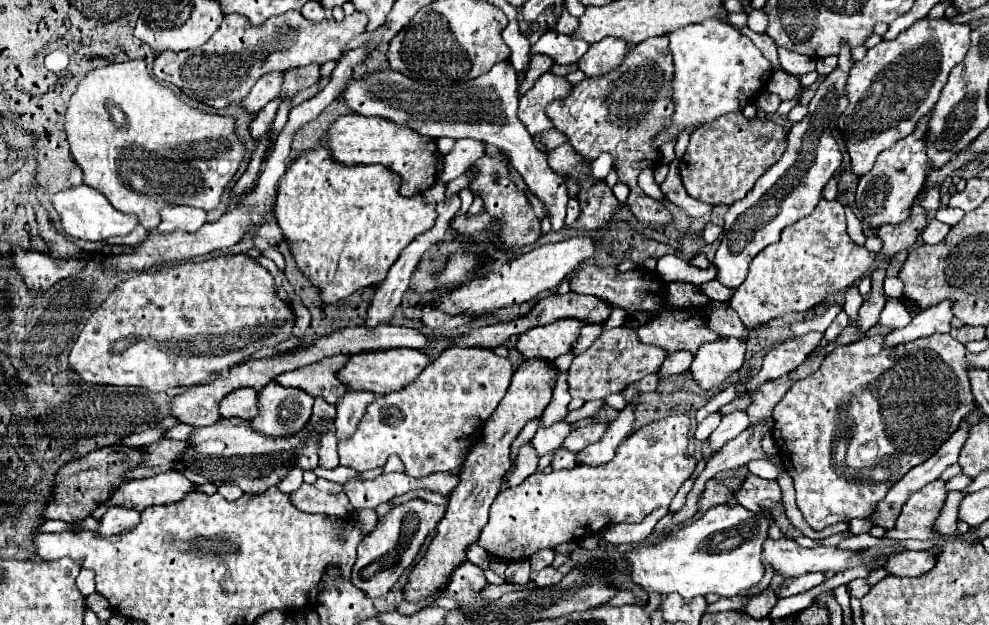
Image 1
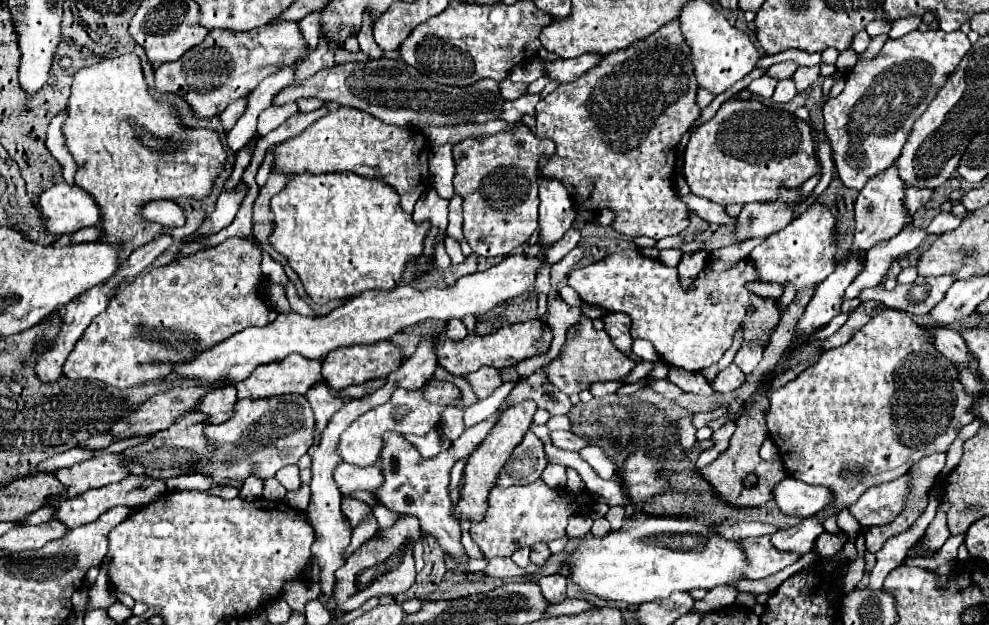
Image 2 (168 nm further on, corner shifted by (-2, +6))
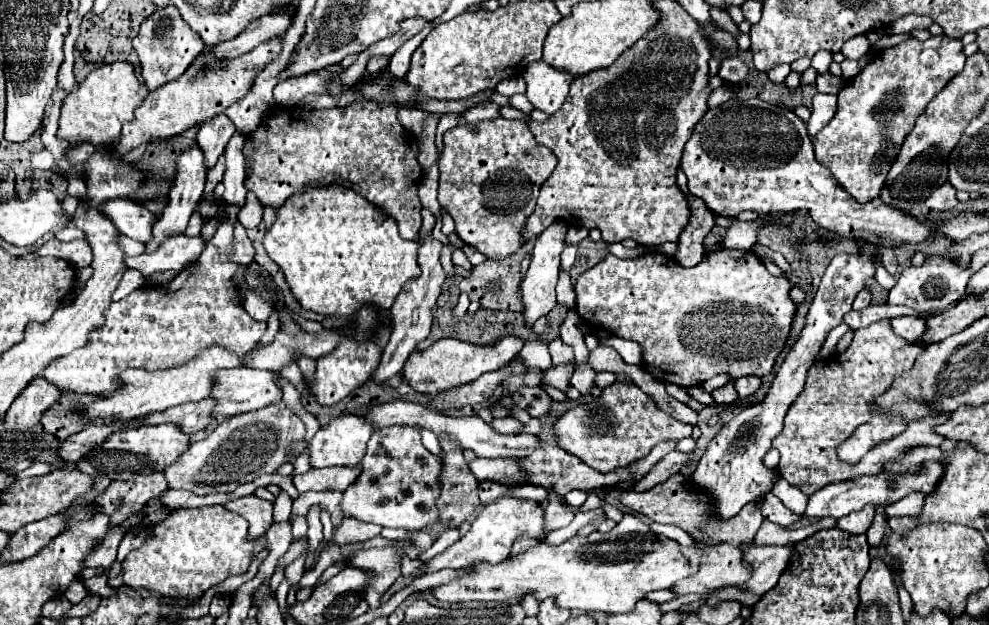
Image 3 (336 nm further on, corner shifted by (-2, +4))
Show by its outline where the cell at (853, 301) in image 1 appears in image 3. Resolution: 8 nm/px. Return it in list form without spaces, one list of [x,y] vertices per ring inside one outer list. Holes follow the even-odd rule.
[[[929,257],[921,267],[907,267],[895,287],[887,295],[889,305],[905,305],[911,307],[919,313],[929,313],[929,311],[945,311],[949,305],[955,305],[961,301],[965,295],[965,285],[971,277],[971,271],[959,269],[953,261],[943,259],[943,257]]]

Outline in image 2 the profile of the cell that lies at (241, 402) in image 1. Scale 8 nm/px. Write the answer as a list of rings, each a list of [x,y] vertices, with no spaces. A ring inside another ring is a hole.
[[[225,387],[225,389],[217,389],[207,393],[195,411],[201,411],[205,415],[209,415],[209,423],[217,425],[223,423],[225,417],[229,417],[229,413],[233,413],[233,403],[237,403],[237,395],[235,395],[235,387]]]

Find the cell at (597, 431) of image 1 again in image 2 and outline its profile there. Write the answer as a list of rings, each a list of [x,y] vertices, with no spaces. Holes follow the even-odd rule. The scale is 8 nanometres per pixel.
[[[551,431],[549,439],[555,447],[565,449],[565,451],[579,451],[581,447],[585,447],[585,441],[571,431]]]

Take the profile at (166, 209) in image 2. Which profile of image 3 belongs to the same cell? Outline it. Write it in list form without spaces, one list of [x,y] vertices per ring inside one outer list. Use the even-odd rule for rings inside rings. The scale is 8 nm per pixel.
[[[109,199],[101,205],[101,211],[123,235],[141,243],[151,240],[153,223],[159,219],[145,207],[143,201],[135,199]]]

